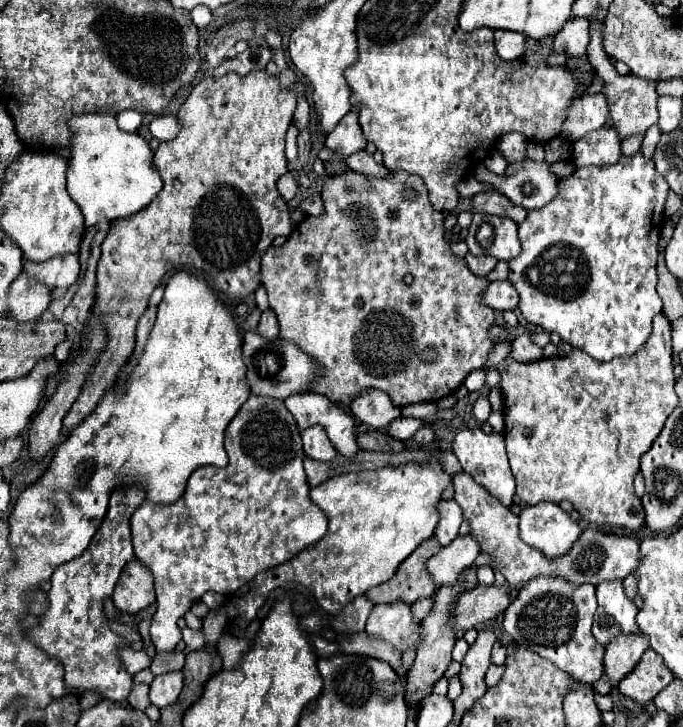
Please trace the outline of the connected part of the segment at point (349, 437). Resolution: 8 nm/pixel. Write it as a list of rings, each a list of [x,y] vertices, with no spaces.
[[[303,391],[303,393],[287,397],[285,405],[293,413],[301,431],[311,425],[323,425],[341,455],[353,457],[359,451],[355,443],[353,417],[349,417],[339,405],[331,403],[325,395]]]

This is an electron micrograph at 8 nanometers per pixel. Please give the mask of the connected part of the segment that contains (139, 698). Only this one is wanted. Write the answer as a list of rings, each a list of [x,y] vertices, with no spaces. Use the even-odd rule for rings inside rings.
[[[133,683],[133,689],[131,689],[129,697],[127,697],[127,703],[133,705],[133,709],[141,709],[143,711],[143,709],[147,709],[151,705],[147,693],[149,693],[149,685]]]

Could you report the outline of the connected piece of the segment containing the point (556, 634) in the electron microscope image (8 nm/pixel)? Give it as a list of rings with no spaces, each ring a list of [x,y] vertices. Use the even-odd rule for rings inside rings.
[[[537,577],[531,579],[505,611],[503,627],[515,639],[515,643],[525,645],[529,651],[551,659],[561,671],[571,677],[593,683],[603,673],[603,653],[605,647],[597,643],[591,633],[593,615],[597,609],[595,587],[593,585],[573,585],[563,577]]]

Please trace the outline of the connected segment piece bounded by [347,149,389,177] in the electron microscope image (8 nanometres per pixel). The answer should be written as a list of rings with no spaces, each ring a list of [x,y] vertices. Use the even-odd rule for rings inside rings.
[[[361,149],[361,151],[353,153],[353,155],[349,155],[349,157],[347,157],[347,167],[353,169],[353,171],[357,171],[357,173],[371,175],[371,177],[381,177],[381,175],[387,175],[387,173],[389,173],[383,165],[375,163],[373,155],[369,155],[365,149]]]

